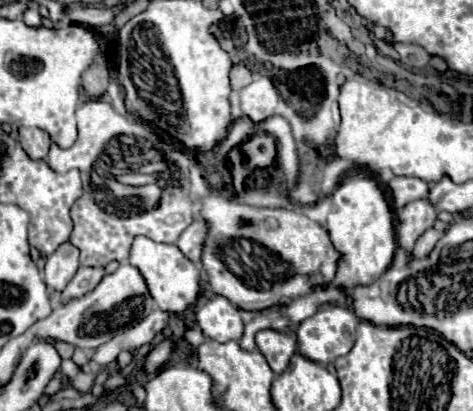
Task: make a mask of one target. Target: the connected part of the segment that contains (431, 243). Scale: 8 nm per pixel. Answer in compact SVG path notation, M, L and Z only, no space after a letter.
M429 228L419 240L417 240L417 244L415 244L415 248L413 248L413 256L415 258L425 258L433 248L435 248L435 244L437 244L437 240L443 236L443 232L439 232L439 230L435 230L435 228Z

